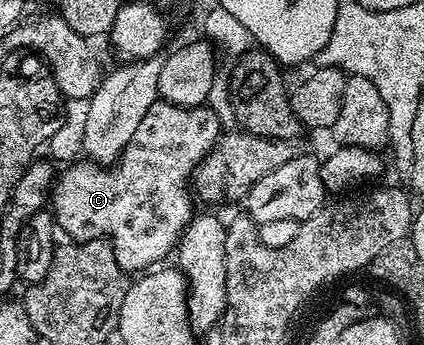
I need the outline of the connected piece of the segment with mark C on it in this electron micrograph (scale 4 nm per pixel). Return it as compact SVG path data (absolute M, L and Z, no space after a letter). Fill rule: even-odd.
M165 100L154 102L136 128L132 143L122 151L113 165L103 168L95 161L78 160L67 165L63 174L61 171L57 175L48 197L48 206L57 229L61 233L63 230L67 239L81 243L88 234L86 226L80 226L78 222L182 222L187 226L196 214L192 201L194 169L206 159L223 133L216 112L209 105L177 106Z

